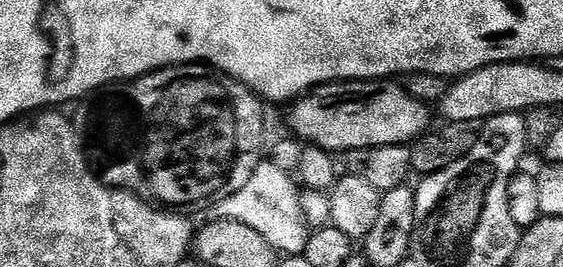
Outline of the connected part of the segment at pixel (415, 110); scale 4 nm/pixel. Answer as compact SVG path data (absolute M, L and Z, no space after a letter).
M381 79L319 86L303 94L291 106L291 132L301 142L317 145L328 153L339 155L347 155L356 149L408 145L429 132L429 106L414 99L414 95L410 95L403 84L396 84L400 83Z

